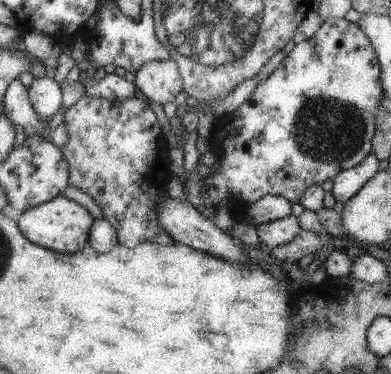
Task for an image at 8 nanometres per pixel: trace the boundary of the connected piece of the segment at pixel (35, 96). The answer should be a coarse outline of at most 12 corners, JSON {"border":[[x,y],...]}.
{"border":[[50,75],[34,77],[28,93],[40,121],[62,107],[62,89]]}

